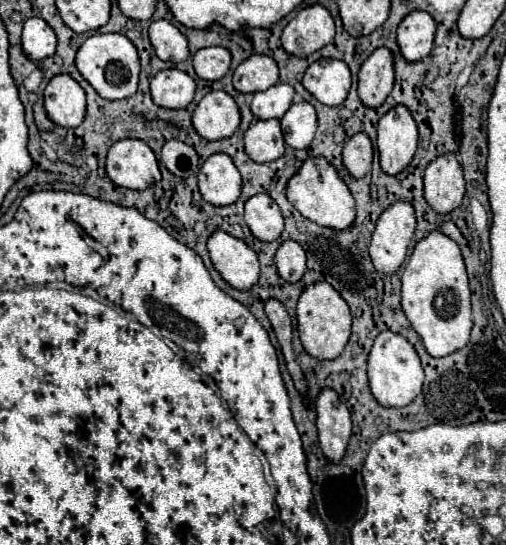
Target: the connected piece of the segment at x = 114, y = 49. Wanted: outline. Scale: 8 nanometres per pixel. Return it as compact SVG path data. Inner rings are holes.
M94 34L84 40L76 54L76 66L82 76L92 84L92 88L106 100L120 100L128 98L138 88L138 74L140 74L140 56L132 40L124 34Z

